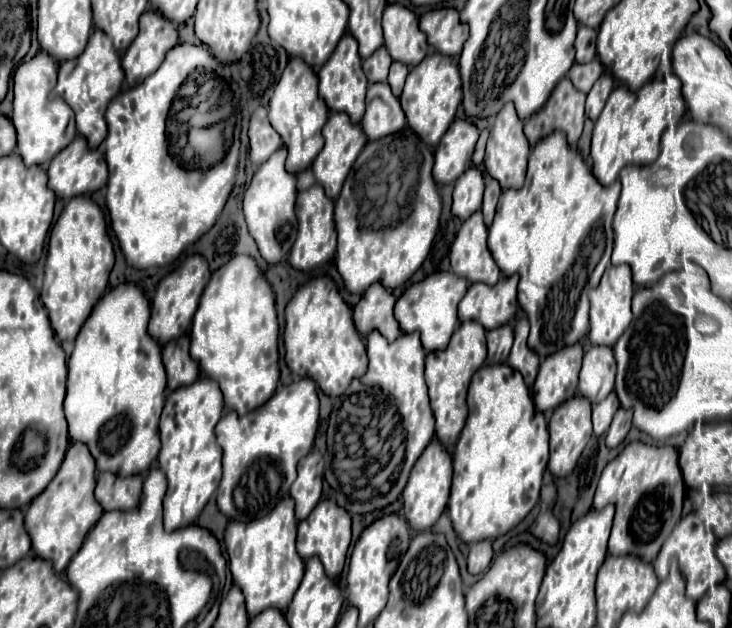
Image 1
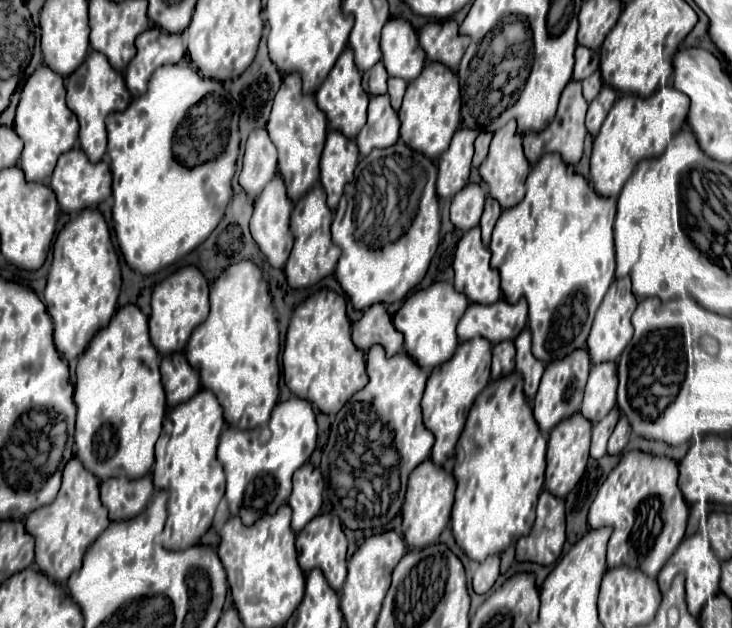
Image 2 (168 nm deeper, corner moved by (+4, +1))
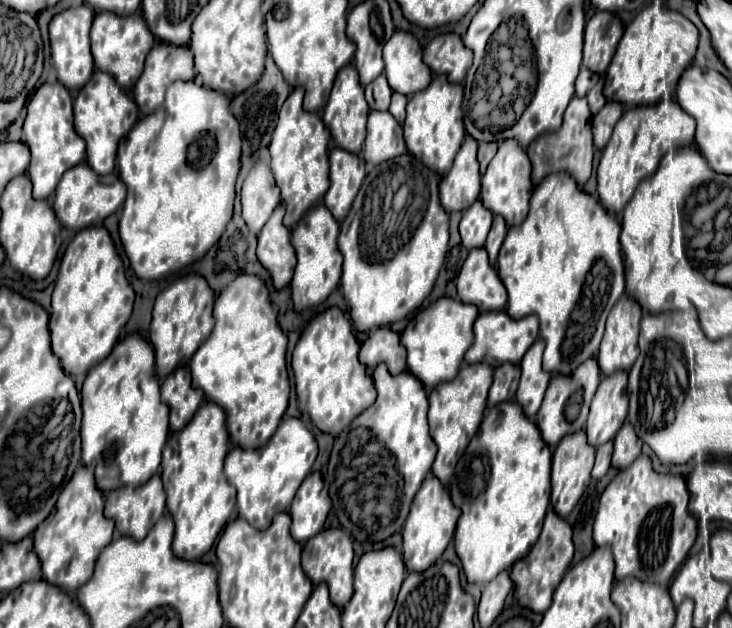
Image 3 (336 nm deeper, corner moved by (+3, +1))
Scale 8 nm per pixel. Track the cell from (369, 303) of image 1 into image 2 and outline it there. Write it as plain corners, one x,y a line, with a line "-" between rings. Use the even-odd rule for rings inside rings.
375,303
363,311
361,319
351,327
351,339
363,351
367,351
373,343
383,345
389,355
395,355
403,349
401,331
397,331
391,323
391,315
383,303

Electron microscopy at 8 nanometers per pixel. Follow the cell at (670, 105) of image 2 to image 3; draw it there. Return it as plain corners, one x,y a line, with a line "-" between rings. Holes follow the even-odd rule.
670,97
662,99
658,105
650,105
650,109
628,109
622,115
622,121
618,121
618,125
614,127
612,139
602,151
602,159
598,165
598,195
604,209
610,213
620,213
626,207
626,203
632,199
638,183
656,171
664,153
694,145
694,127
696,127
694,119

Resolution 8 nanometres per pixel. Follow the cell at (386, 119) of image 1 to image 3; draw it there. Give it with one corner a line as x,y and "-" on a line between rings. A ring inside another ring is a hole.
370,111
368,133
364,143
364,159
370,165
380,165
384,161
396,159
406,153
406,143
402,137
402,127
388,111

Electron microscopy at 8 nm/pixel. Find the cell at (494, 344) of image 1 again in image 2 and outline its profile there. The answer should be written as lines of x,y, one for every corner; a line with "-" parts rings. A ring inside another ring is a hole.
499,341
499,343
495,343
491,353
493,353
491,377
501,377
501,375
511,373
515,369
515,365
513,365
513,353
515,353
513,341

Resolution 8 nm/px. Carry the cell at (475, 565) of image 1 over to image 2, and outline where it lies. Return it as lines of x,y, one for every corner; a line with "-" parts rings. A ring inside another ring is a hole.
489,555
485,561
477,563
473,573
473,589
475,593
487,593
495,579
499,577
499,555

